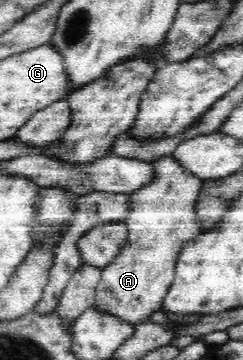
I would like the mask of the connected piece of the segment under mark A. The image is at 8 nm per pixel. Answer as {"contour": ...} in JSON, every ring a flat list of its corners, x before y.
{"contour":[[164,155,150,163,152,177,128,197,128,212,123,222,128,228,127,244,124,244,115,261,102,268,99,284,96,288,94,306,103,312,112,314,129,324,148,322,149,316,162,307,163,299,170,290,175,276,176,262,183,247,193,241,204,229,197,216,197,200,201,196,205,179,183,167,175,156]]}

